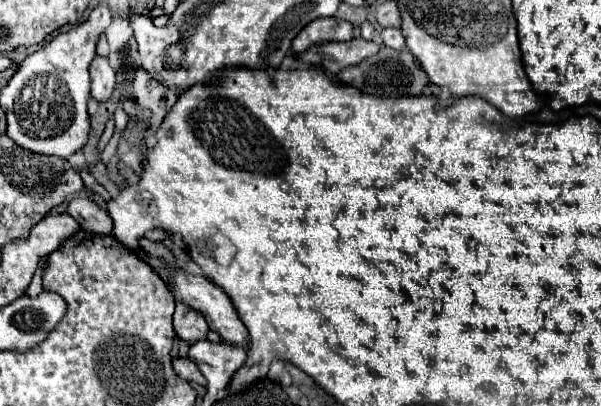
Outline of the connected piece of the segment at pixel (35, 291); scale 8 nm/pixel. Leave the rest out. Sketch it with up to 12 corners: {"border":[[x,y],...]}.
{"border":[[47,256],[39,261],[33,279],[25,291],[36,297],[43,290],[42,274]]}

